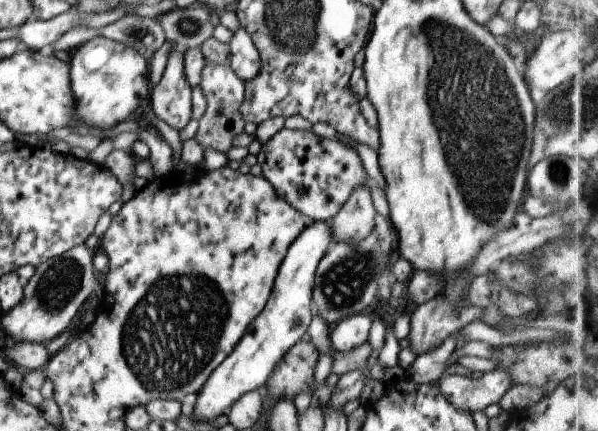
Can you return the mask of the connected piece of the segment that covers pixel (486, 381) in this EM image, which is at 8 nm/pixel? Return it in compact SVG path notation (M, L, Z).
M494 369L484 373L479 379L448 375L448 378L440 380L437 387L452 406L471 414L484 411L490 404L499 403L513 382L510 373L502 369Z

